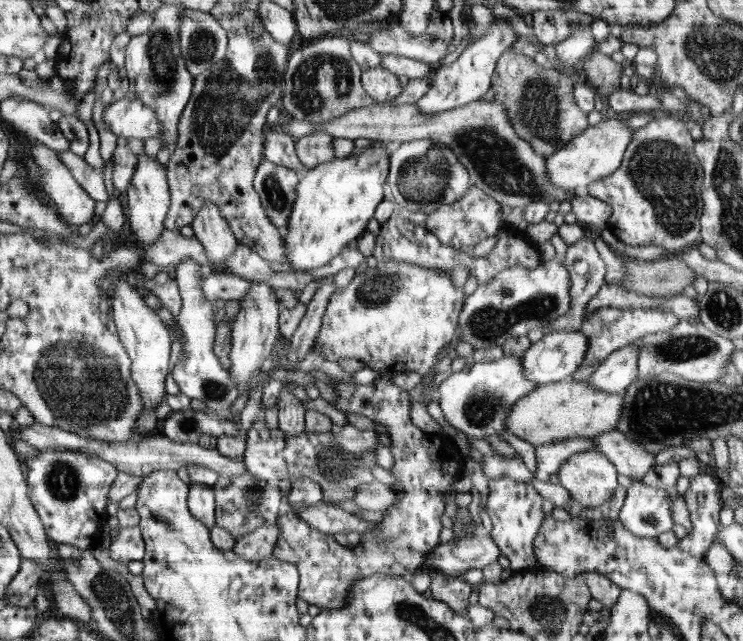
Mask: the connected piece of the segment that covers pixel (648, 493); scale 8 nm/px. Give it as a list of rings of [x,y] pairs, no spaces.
[[[634,480],[619,510],[619,521],[638,539],[654,538],[672,532],[672,511],[666,489],[642,485]]]

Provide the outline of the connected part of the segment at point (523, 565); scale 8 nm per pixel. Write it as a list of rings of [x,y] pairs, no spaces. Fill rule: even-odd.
[[[505,477],[489,480],[489,494],[486,500],[486,511],[492,520],[492,532],[489,536],[500,549],[500,553],[510,561],[513,573],[537,567],[534,556],[534,539],[544,522],[542,496],[530,482],[520,482]]]

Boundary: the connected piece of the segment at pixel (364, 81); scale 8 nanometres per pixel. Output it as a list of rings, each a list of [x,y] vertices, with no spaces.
[[[380,65],[361,72],[361,84],[374,103],[390,103],[403,92],[398,77]]]

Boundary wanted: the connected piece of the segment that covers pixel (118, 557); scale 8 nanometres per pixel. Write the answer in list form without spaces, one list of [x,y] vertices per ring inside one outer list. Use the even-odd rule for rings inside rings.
[[[140,526],[122,528],[109,546],[109,556],[114,561],[142,561],[145,557],[146,544]]]

